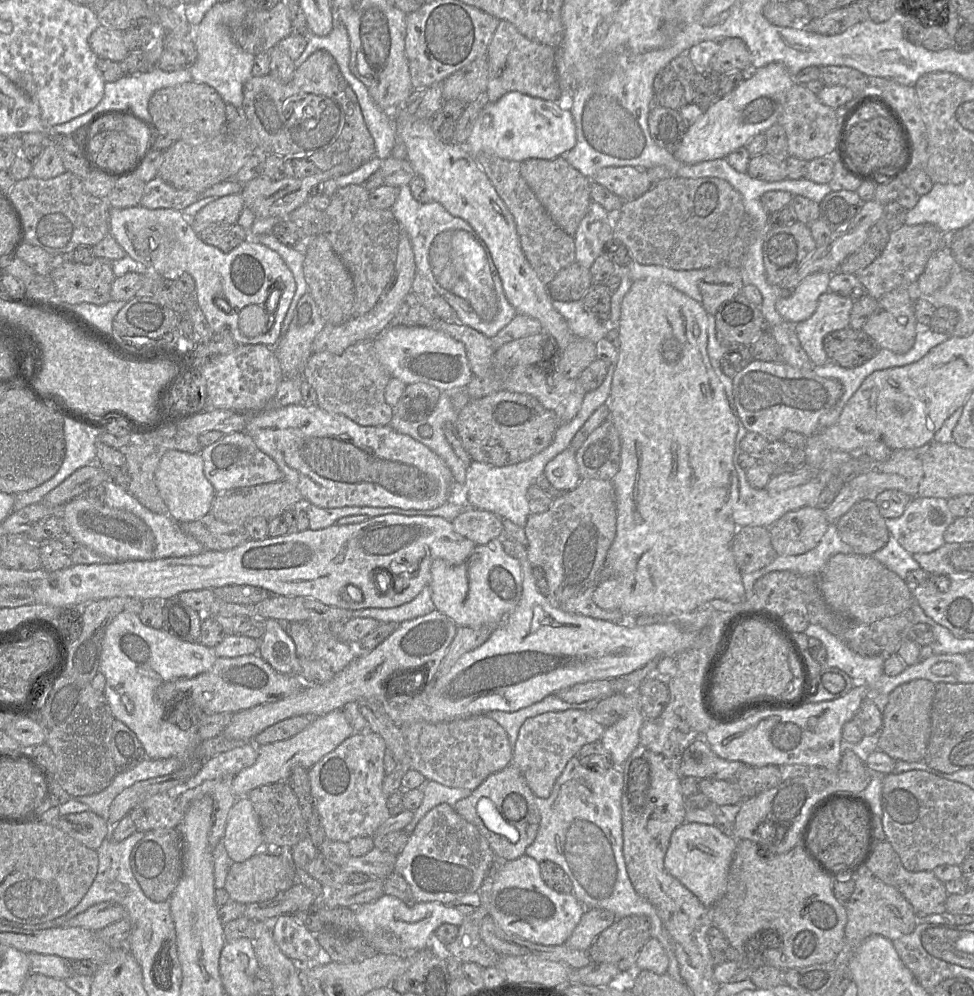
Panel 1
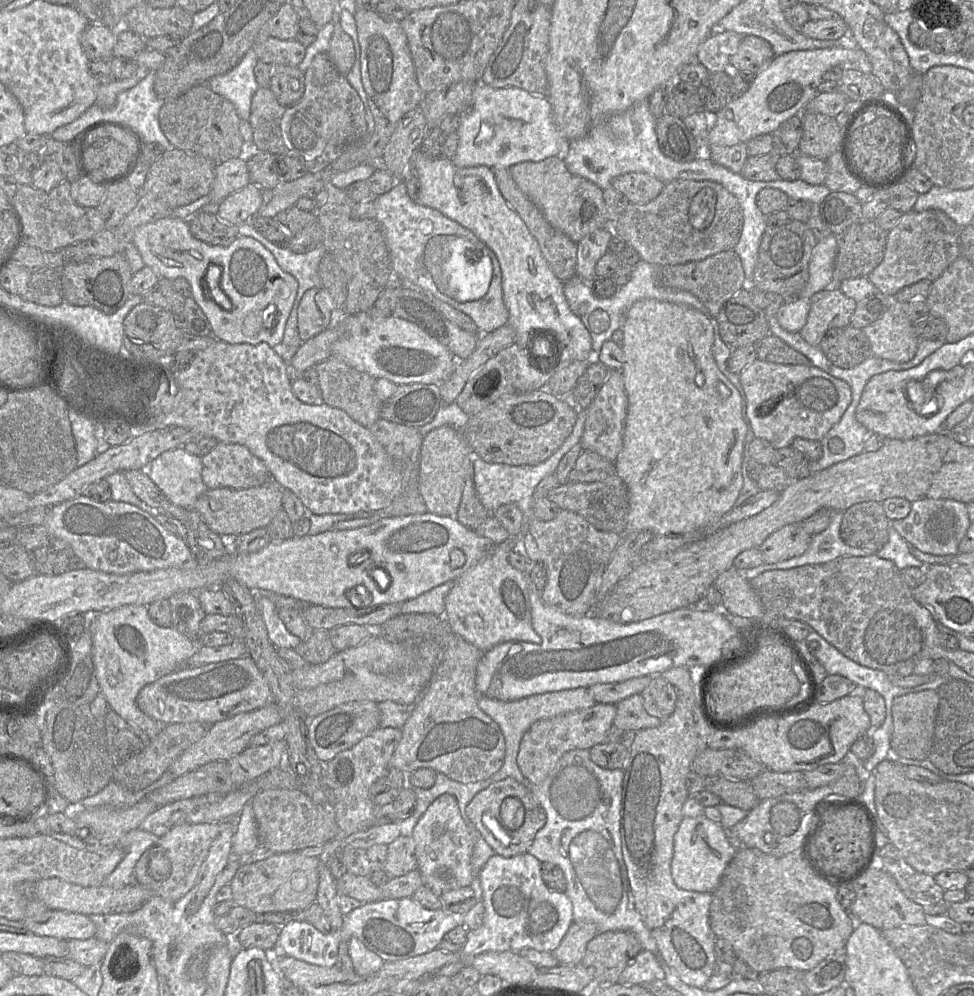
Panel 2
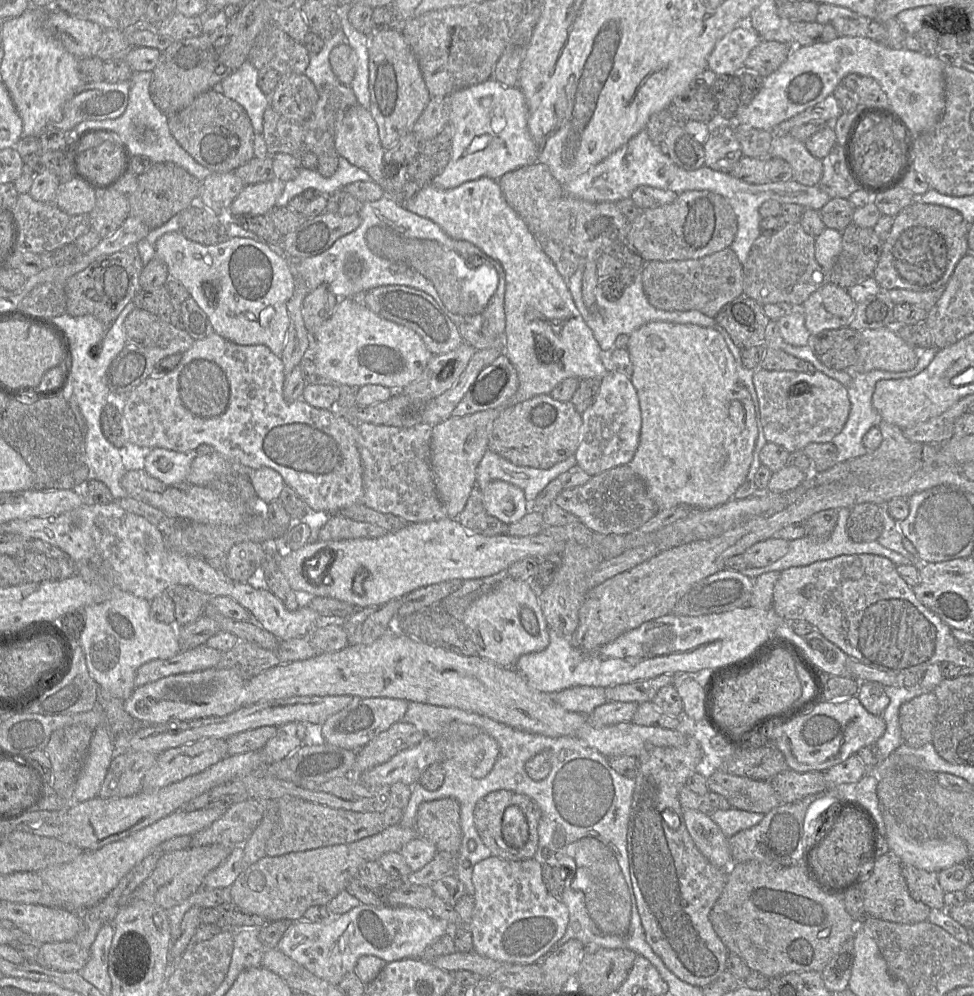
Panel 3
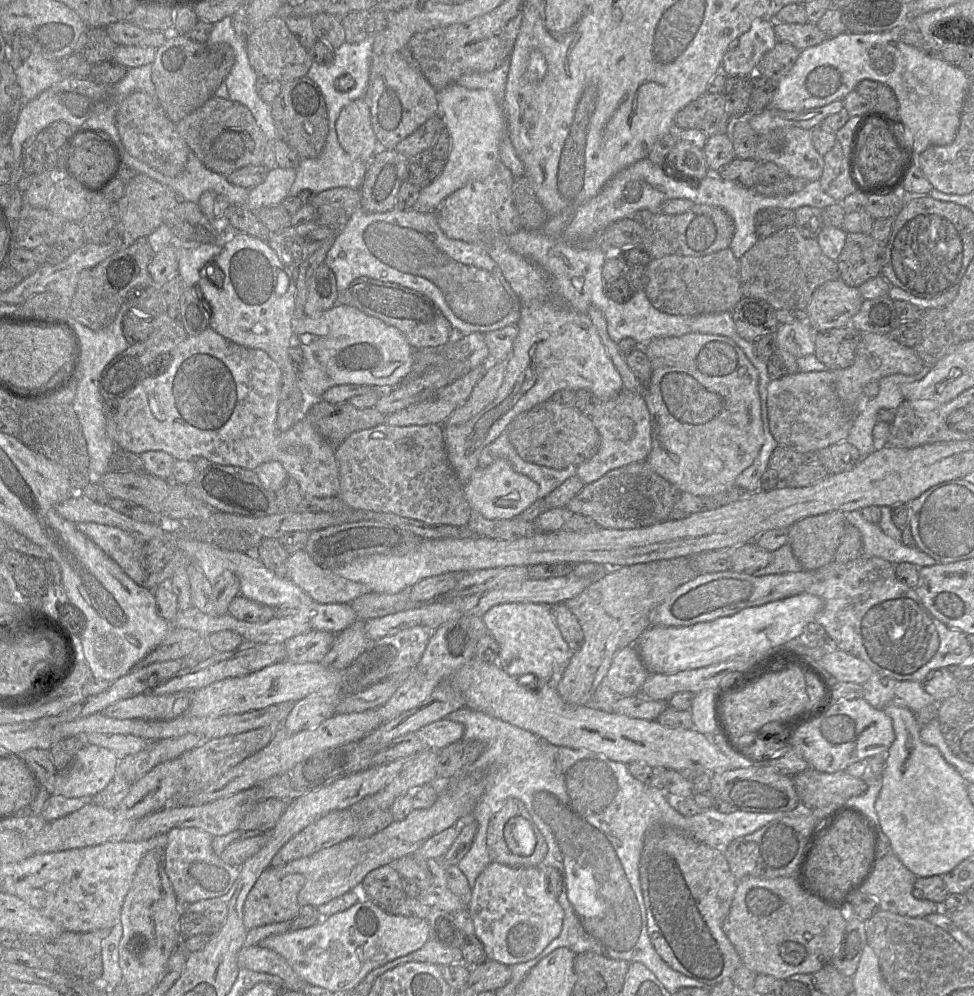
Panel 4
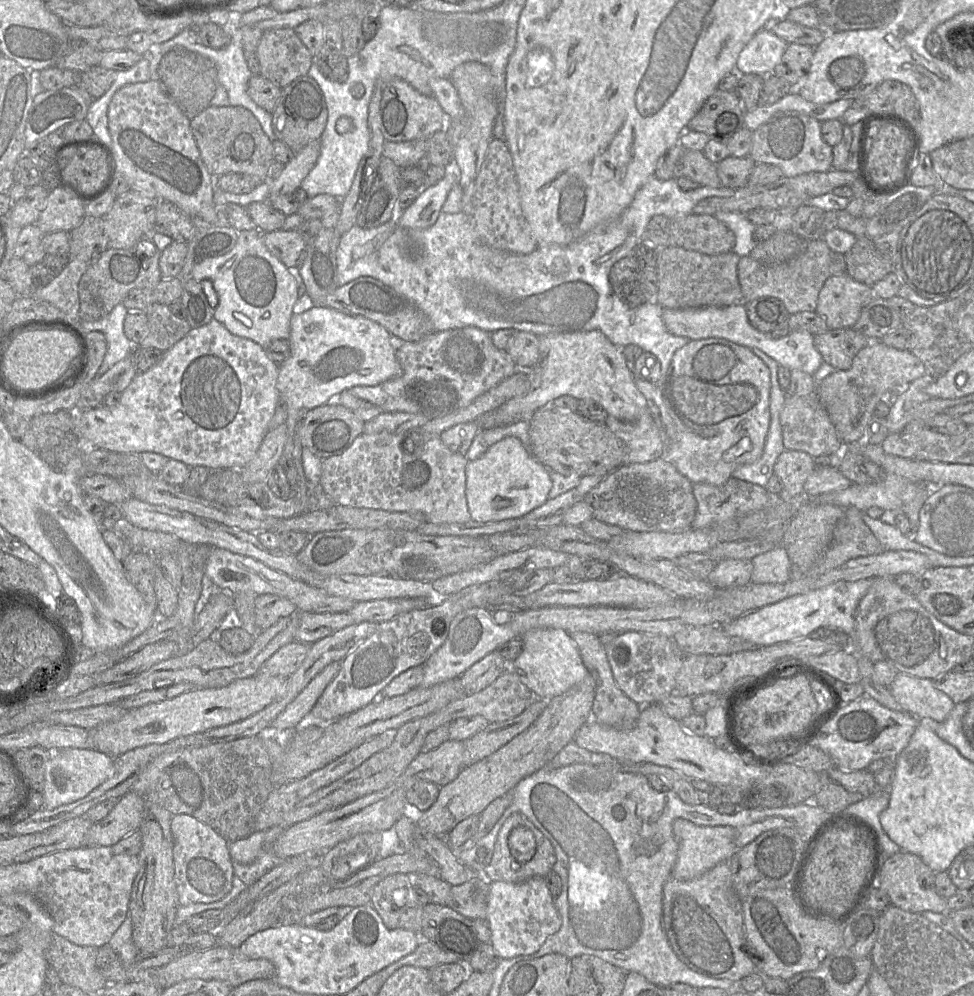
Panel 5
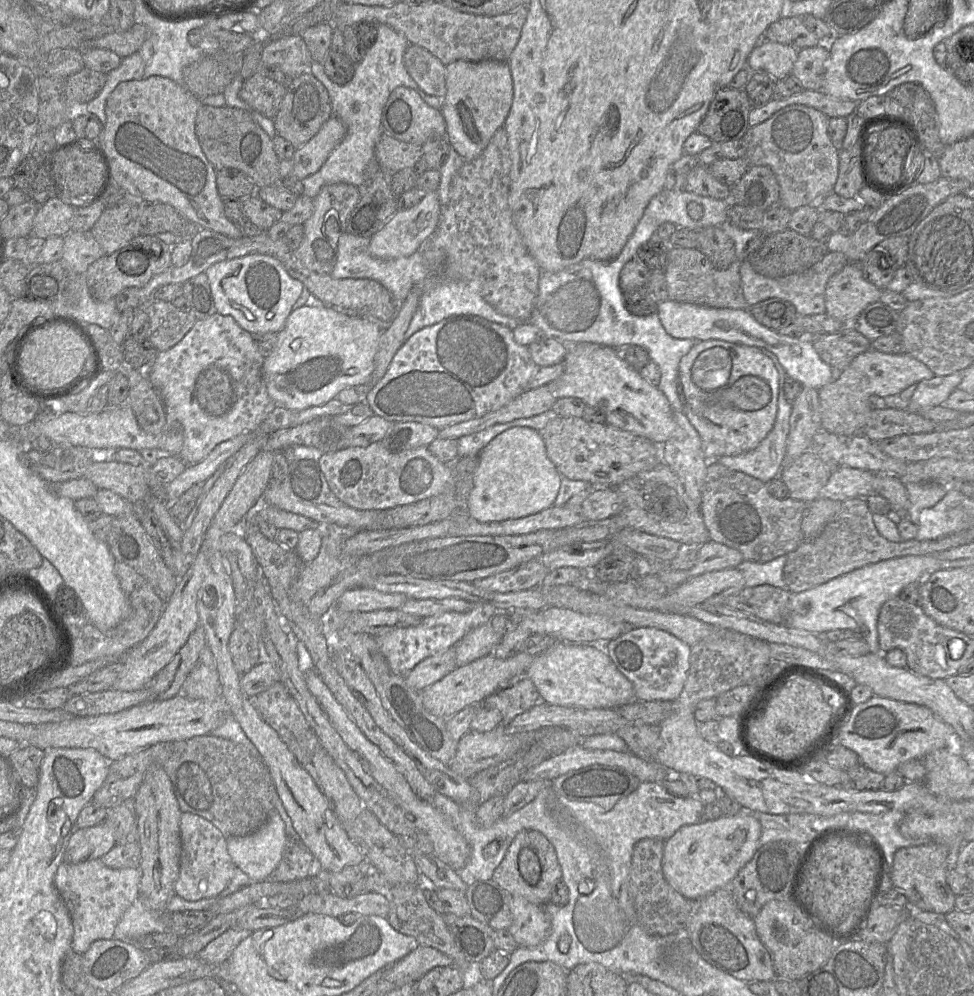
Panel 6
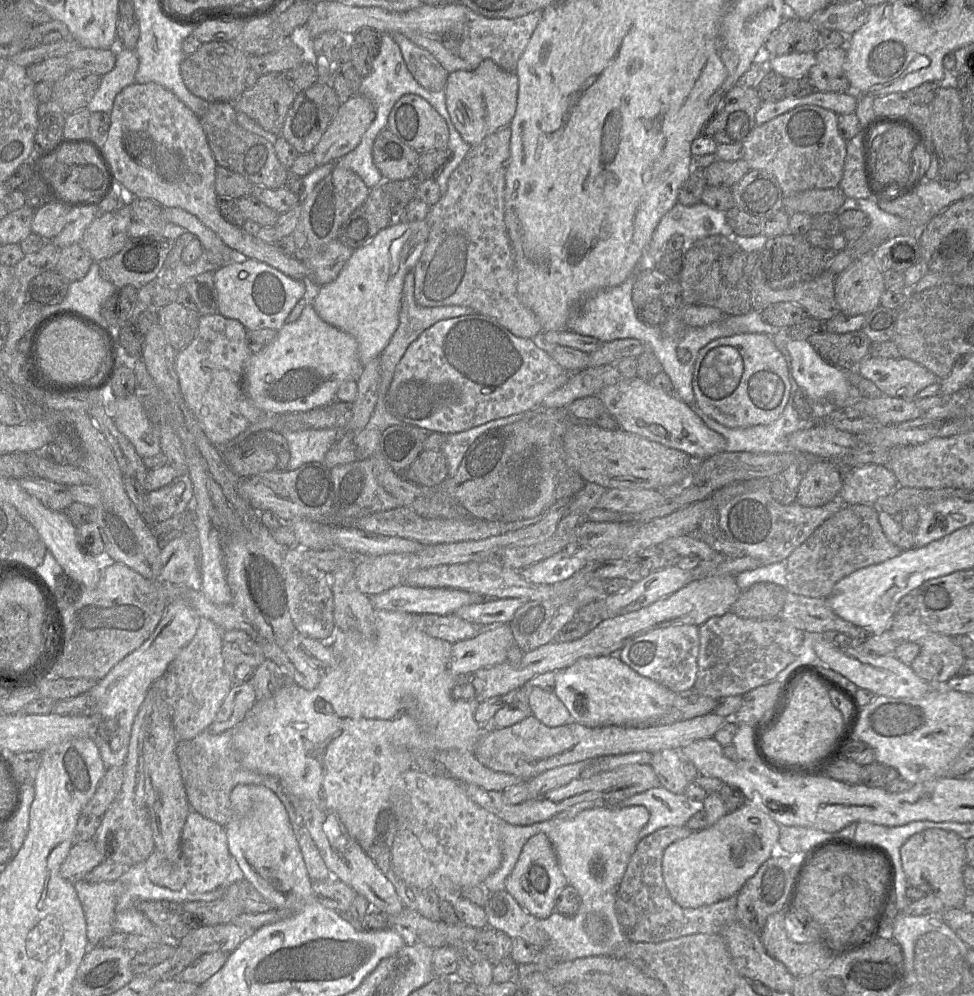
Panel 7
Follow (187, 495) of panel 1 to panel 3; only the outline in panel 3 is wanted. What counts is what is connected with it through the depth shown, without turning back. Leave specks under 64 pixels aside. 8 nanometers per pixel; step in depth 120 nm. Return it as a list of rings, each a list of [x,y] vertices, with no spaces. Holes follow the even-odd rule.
[[[153,448],[145,458],[144,469],[167,485],[187,482],[192,457],[183,452]]]

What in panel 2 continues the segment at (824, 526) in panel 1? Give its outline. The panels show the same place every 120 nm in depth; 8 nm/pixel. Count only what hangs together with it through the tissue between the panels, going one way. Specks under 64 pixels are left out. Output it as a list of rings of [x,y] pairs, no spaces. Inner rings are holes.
[[[793,523],[773,532],[759,547],[764,564],[773,564],[802,555],[809,547],[812,536],[802,526]]]

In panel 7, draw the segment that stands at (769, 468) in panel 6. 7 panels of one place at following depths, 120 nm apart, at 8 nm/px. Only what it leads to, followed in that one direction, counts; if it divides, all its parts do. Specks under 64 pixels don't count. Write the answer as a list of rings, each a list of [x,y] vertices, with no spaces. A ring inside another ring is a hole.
[[[779,328],[772,335],[773,341],[777,348],[782,352],[788,365],[788,378],[791,383],[790,398],[782,411],[780,417],[767,425],[756,425],[744,428],[728,428],[718,423],[714,419],[706,416],[696,405],[692,405],[693,411],[704,421],[704,423],[712,430],[718,432],[726,439],[725,452],[751,452],[751,453],[781,453],[789,449],[787,441],[793,432],[800,429],[800,418],[793,407],[794,393],[799,389],[799,386],[792,375],[790,355],[787,351],[787,342],[790,340],[790,335],[787,329]]]

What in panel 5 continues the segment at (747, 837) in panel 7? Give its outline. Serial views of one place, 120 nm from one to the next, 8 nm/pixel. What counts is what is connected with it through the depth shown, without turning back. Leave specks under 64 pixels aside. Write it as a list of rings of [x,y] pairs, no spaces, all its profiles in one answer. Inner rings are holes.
[[[678,818],[673,822],[673,833],[679,849],[671,877],[679,881],[689,881],[701,876],[718,863],[728,861],[738,850],[735,845],[737,830],[731,826],[699,826]]]

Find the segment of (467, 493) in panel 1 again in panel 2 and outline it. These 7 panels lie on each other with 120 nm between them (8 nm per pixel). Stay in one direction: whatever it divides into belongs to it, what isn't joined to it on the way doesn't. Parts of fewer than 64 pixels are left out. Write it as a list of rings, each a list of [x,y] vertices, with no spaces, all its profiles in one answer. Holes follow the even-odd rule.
[[[578,410],[577,419],[571,434],[563,444],[546,461],[538,465],[511,466],[504,463],[488,463],[478,456],[474,456],[474,483],[475,490],[482,505],[494,513],[500,506],[515,504],[523,514],[533,506],[533,494],[538,484],[546,477],[554,474],[562,457],[575,445],[580,443],[587,410]]]

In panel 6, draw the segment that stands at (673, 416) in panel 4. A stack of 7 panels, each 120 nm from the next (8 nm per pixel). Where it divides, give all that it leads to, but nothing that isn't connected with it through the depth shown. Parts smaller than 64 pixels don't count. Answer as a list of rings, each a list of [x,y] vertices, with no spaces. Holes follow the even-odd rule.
[[[708,339],[698,341],[679,362],[678,393],[683,413],[700,436],[709,462],[755,449],[773,428],[779,376],[762,349]]]

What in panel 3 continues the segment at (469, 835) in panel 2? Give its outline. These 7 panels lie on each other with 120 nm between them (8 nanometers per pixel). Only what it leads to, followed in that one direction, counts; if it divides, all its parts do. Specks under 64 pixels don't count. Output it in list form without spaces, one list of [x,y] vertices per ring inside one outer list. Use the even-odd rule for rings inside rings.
[[[454,798],[420,804],[414,823],[418,838],[433,843],[438,852],[458,855],[462,842],[460,806]]]

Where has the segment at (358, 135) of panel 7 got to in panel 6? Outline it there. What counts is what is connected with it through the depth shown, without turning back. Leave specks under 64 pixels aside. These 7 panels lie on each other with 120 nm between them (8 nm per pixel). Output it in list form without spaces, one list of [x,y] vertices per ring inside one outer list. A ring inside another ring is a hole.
[[[332,116],[312,139],[295,151],[289,177],[303,180],[315,174],[343,141],[346,133],[345,124],[336,116]]]

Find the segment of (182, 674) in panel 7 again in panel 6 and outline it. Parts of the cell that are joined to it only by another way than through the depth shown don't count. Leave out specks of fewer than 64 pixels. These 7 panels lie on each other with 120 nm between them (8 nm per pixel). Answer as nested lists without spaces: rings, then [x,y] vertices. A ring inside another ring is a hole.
[[[207,645],[201,650],[195,666],[186,677],[180,694],[190,699],[208,701],[213,701],[222,696],[217,664]]]

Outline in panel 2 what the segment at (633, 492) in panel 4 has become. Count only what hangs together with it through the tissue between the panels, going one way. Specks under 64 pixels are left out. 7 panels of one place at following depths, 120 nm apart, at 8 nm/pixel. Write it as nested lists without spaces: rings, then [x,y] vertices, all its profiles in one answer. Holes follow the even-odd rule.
[[[615,473],[603,481],[592,483],[570,482],[551,489],[547,498],[561,510],[574,512],[596,529],[623,535],[629,512],[629,495],[623,480]]]

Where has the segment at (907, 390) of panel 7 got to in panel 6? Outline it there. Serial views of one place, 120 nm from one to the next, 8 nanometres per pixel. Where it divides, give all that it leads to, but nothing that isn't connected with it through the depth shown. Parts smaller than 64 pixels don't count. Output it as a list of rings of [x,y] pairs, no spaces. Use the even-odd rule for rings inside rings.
[[[870,348],[856,356],[837,380],[818,390],[821,415],[821,430],[837,435],[862,434],[871,415],[869,397],[898,395],[920,381],[930,379],[934,373],[920,360],[908,353],[890,354]]]

